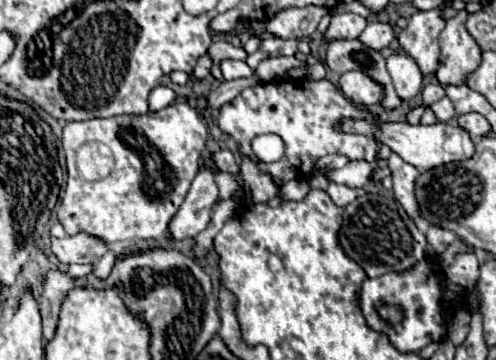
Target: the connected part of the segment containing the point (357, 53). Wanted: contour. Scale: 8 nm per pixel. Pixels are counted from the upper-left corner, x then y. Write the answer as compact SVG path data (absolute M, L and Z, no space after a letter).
M332 40L332 42L328 42L324 62L330 70L336 70L340 74L344 74L348 70L358 70L358 72L372 76L376 82L380 82L384 86L386 98L382 100L382 106L386 110L400 106L402 100L394 92L394 86L386 72L386 62L382 58L382 54L364 46L360 40Z

